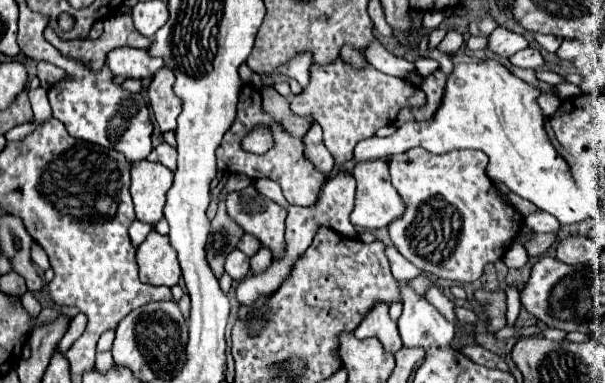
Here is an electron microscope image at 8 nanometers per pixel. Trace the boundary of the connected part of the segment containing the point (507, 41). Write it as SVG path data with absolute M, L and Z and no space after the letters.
M496 27L488 37L488 49L500 57L512 57L516 51L526 49L528 45L530 43L522 35L504 27Z

